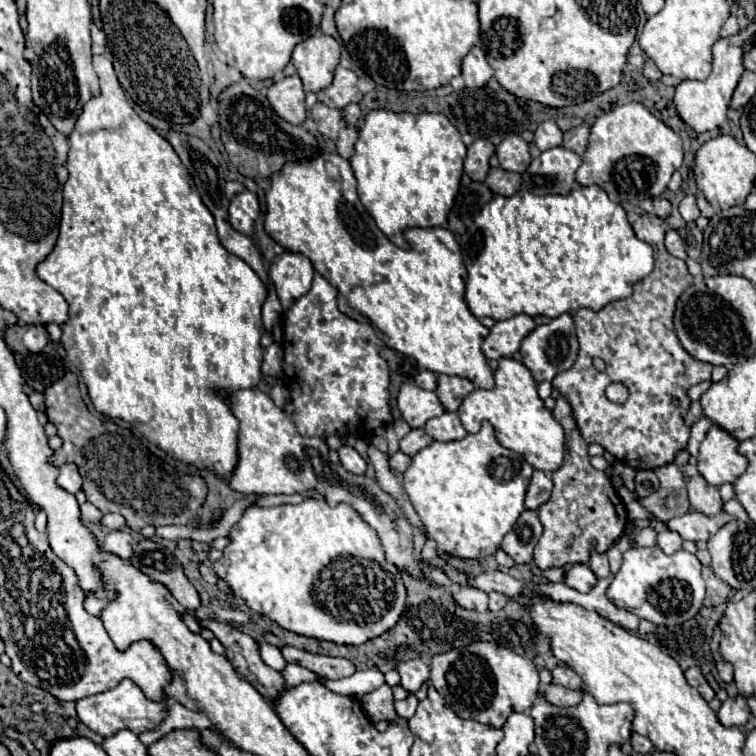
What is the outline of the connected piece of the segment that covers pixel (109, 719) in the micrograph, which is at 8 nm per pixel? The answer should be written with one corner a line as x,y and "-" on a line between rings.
123,680
117,688
111,688
107,692
85,696
85,698
77,700
75,710
77,710
79,720
89,730
93,730
95,734
99,734
103,738
113,736
117,730
123,730
123,728
129,728
135,734
141,734
145,730
153,730
167,716
165,702
153,702
153,700
145,698
145,694
141,692
141,688
137,684
133,684
131,680

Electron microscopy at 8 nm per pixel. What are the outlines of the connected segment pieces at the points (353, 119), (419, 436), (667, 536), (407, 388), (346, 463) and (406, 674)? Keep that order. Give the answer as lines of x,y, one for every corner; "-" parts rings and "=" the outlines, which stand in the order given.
349,104
349,106
345,106
341,112
343,112
345,122
347,122
347,126
349,126
349,128
357,126
357,120
361,118
361,110
359,110
359,106
357,106
357,104
=
411,430
405,438
401,438
399,446
401,446
401,452
405,452
409,456
415,456
419,450
429,446
431,442
433,442
433,438
429,434
425,434
423,430
=
663,530
657,534
657,546
665,552
665,554
673,554
677,550
681,550
681,536
677,536
677,532
671,532
671,530
=
405,382
397,396
397,406
401,410
403,420
411,428
423,428
429,418
441,416
445,412
443,404
439,402
435,392
427,392
423,388
417,388
411,382
=
341,446
339,448
339,460
341,460
341,466
345,470
353,472
353,474
363,474
365,472
365,460
351,446
=
413,658
413,660
403,660
397,664
397,672
401,676
401,686
407,690
407,692
417,692
421,688
421,684
425,680
429,680
429,666
419,660
419,658

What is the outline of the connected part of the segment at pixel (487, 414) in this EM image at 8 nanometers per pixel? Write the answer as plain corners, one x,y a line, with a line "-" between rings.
501,358
495,370
495,388
475,388
467,398
463,398
457,410
467,432
477,432
483,420
489,420
495,428
495,436
501,446
521,454
533,468
543,472
553,472
561,466
565,452
565,432
561,424
553,420
551,410
543,406
537,394
537,382
531,372
513,358

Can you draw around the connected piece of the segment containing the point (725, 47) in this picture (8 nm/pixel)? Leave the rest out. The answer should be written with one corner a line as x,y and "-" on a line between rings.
735,34
731,38
721,38
713,44
713,70
711,70
709,78
705,78
703,82
683,80
675,88
673,106
679,114
679,118
687,126
691,126
695,132
709,132
709,130
719,128
725,122
733,90
737,88
737,82
739,82
741,74
745,72
741,60
743,60
743,40
741,40
741,36

